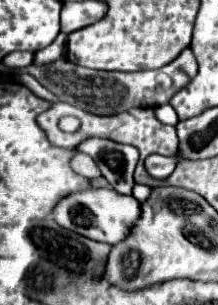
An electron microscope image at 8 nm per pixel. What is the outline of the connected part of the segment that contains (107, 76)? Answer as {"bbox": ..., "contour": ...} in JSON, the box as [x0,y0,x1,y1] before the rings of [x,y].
{"bbox":[16,48,198,116],"contour":[[[186,48],[168,66],[162,66],[158,70],[146,70],[146,72],[100,72],[100,70],[90,70],[90,68],[72,64],[66,58],[60,58],[48,66],[32,64],[16,72],[28,72],[36,76],[36,80],[44,88],[48,88],[52,94],[56,94],[58,100],[62,102],[80,106],[82,110],[96,114],[96,116],[114,116],[114,114],[120,114],[132,108],[146,108],[146,106],[156,108],[160,104],[168,104],[178,90],[190,84],[190,80],[198,72],[198,64],[192,50]]]}

